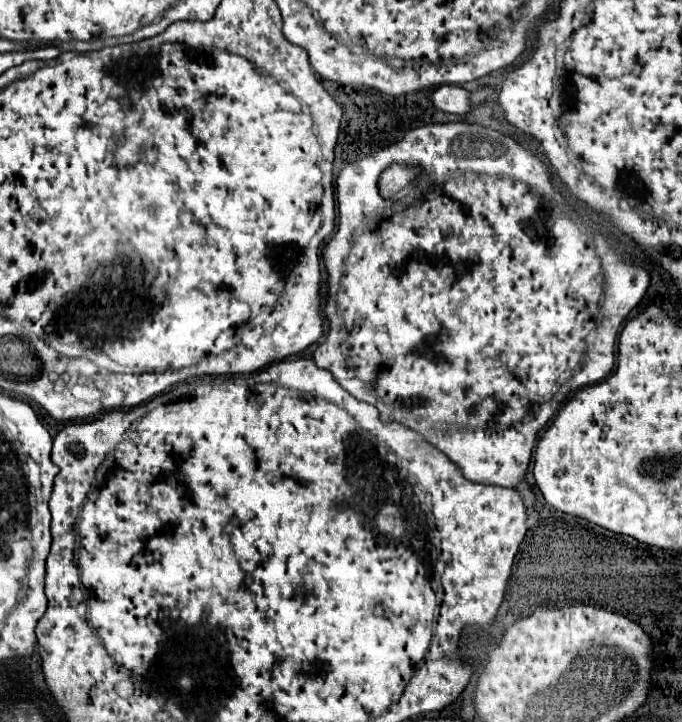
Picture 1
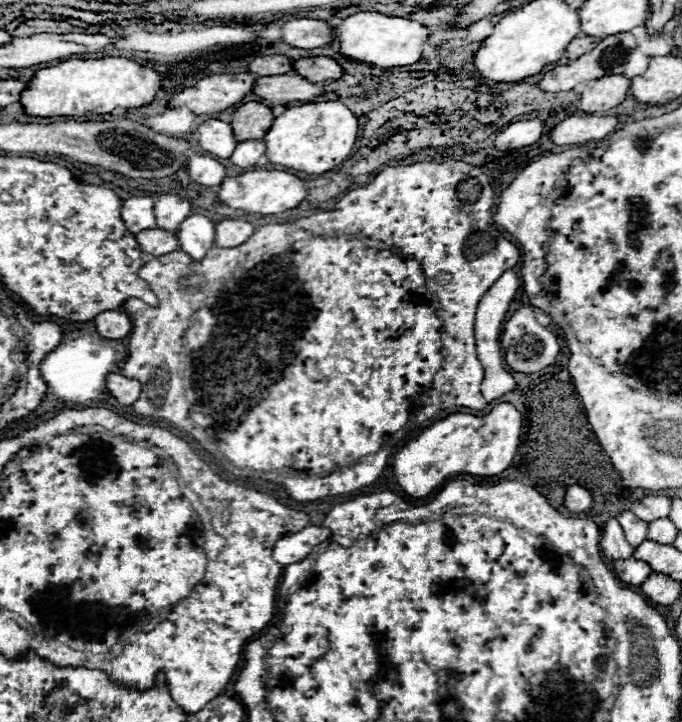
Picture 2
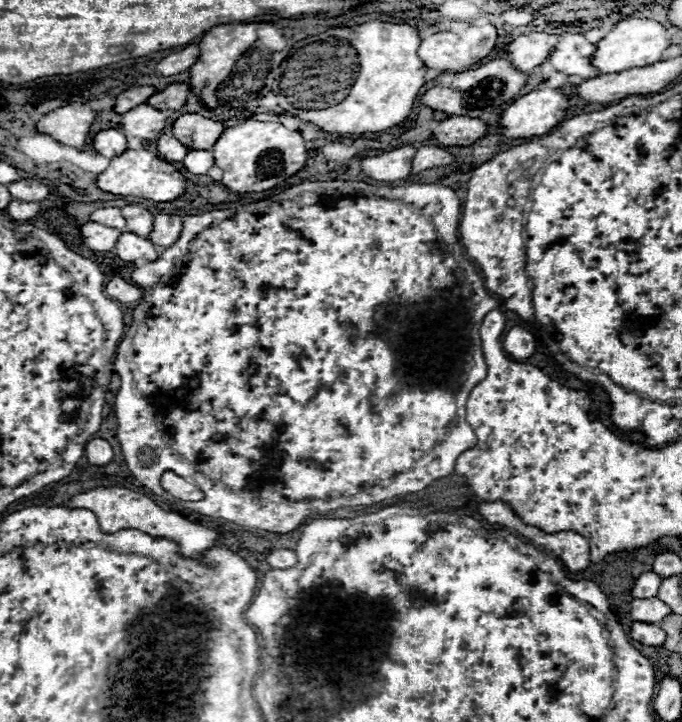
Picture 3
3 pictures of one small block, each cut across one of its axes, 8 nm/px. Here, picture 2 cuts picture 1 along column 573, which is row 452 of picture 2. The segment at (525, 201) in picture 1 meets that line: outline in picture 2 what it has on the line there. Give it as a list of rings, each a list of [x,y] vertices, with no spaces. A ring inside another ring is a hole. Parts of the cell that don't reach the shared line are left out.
[[[456,160],[442,164],[418,162],[412,166],[386,166],[382,172],[376,174],[376,178],[370,184],[348,192],[330,212],[320,212],[310,218],[300,218],[300,220],[288,222],[288,224],[260,226],[250,236],[248,242],[262,242],[262,244],[256,244],[256,248],[262,246],[264,256],[260,256],[256,260],[254,248],[252,250],[244,248],[246,266],[238,266],[238,248],[210,248],[208,254],[204,256],[202,264],[194,262],[184,252],[174,252],[174,254],[166,254],[162,258],[152,258],[150,262],[146,262],[142,266],[140,278],[150,282],[150,288],[158,296],[160,304],[146,306],[142,300],[136,300],[136,298],[128,298],[124,302],[124,312],[128,312],[128,316],[132,318],[134,328],[128,336],[128,358],[122,364],[122,374],[126,374],[128,378],[138,378],[138,382],[142,382],[142,394],[134,406],[136,412],[150,416],[150,418],[170,420],[182,430],[186,430],[186,424],[190,424],[190,420],[188,420],[188,414],[190,414],[190,418],[196,422],[194,428],[196,428],[196,432],[200,432],[198,436],[202,438],[198,442],[208,452],[216,452],[216,454],[220,452],[222,458],[226,458],[228,464],[232,464],[236,468],[252,468],[256,472],[265,472],[265,480],[270,482],[275,482],[277,476],[278,478],[281,476],[278,472],[284,472],[286,476],[302,474],[302,478],[286,478],[286,482],[278,482],[286,490],[290,500],[296,500],[296,502],[308,502],[308,500],[318,500],[324,496],[346,494],[346,492],[352,492],[352,490],[358,490],[362,486],[376,482],[380,478],[380,474],[384,472],[392,450],[406,438],[406,434],[412,434],[424,422],[436,418],[436,414],[446,412],[450,408],[470,408],[470,410],[486,408],[486,400],[480,394],[480,384],[484,380],[484,366],[480,364],[480,360],[476,356],[476,340],[474,340],[476,306],[478,306],[482,294],[506,270],[514,268],[520,260],[520,250],[516,248],[516,244],[506,240],[504,234],[498,232],[490,224],[492,206],[494,206],[492,186],[488,182],[488,176],[478,166],[456,162]],[[468,180],[480,182],[478,200],[460,200],[458,198],[460,182],[468,182]],[[310,234],[314,234],[314,236],[304,240],[304,236],[310,236]],[[348,234],[360,234],[364,238],[378,238],[384,248],[370,246],[364,240],[360,240],[356,236],[348,236]],[[288,238],[298,240],[298,242],[288,246],[288,242],[286,242]],[[266,242],[270,242],[270,244],[266,244]],[[404,246],[406,246],[406,252],[404,252]],[[390,248],[394,248],[394,250],[390,250]],[[220,260],[224,260],[224,262],[220,262]],[[244,272],[246,272],[246,276],[242,276]],[[422,272],[426,274],[426,282],[424,282]],[[214,274],[220,274],[220,276],[214,276]],[[434,278],[452,278],[452,280],[434,280]],[[366,282],[384,282],[384,284],[366,288]],[[182,336],[184,336],[184,348],[182,348]],[[180,356],[182,356],[182,368],[180,368]],[[180,370],[182,370],[182,376],[180,376]],[[184,392],[186,392],[186,396],[184,396]],[[186,400],[188,400],[188,412],[186,412]],[[406,426],[410,426],[410,428],[406,428]],[[400,428],[402,428],[402,436],[392,436],[394,432],[400,432]],[[386,434],[390,434],[390,436],[386,436]],[[350,462],[356,462],[356,464],[350,466]],[[334,466],[340,466],[340,468],[330,474],[330,470],[334,470]],[[314,474],[328,474],[328,476],[322,476],[322,480],[308,480],[308,476],[314,476]]]

